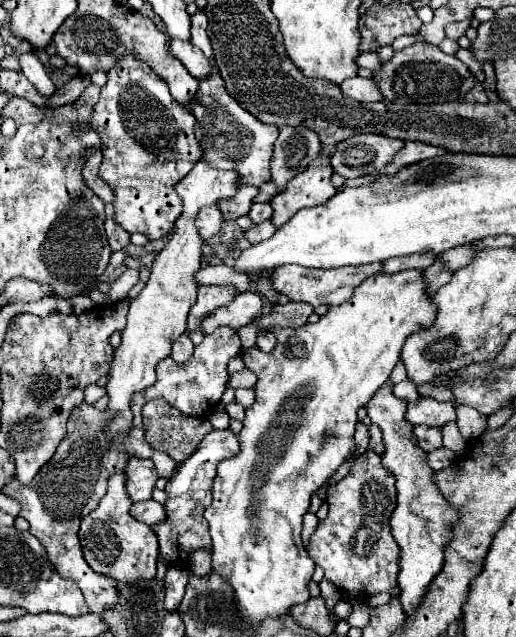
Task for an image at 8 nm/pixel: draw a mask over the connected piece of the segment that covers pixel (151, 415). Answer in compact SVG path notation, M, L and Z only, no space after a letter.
M163 398L149 400L143 406L143 426L145 426L145 438L147 438L149 446L159 450L159 452L169 454L175 462L187 460L197 450L203 436L207 436L213 430L209 420L205 420L205 418L185 418L177 408L169 406L169 402L165 402Z

